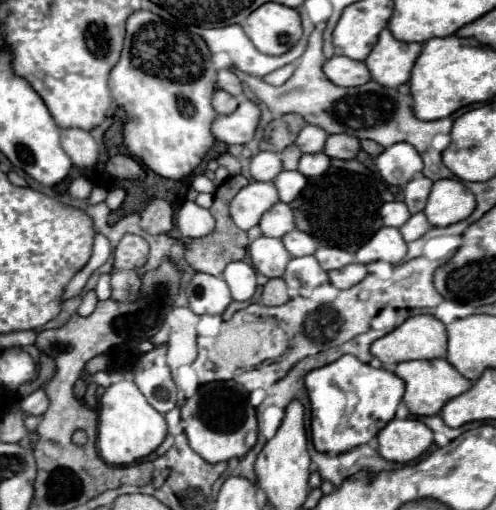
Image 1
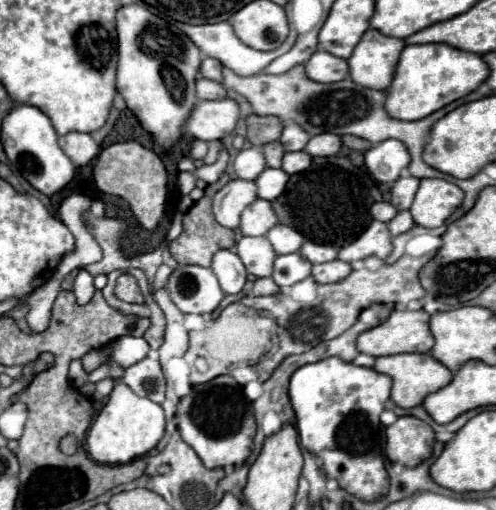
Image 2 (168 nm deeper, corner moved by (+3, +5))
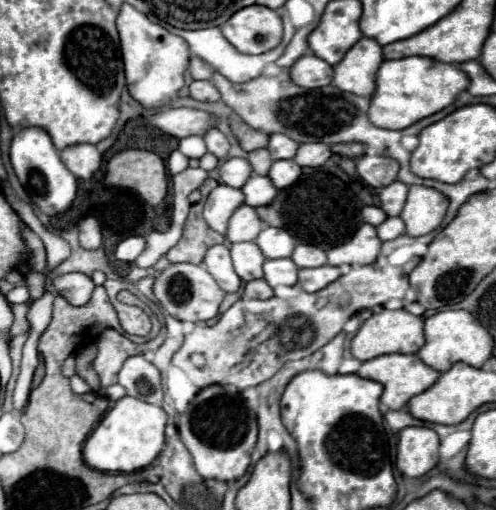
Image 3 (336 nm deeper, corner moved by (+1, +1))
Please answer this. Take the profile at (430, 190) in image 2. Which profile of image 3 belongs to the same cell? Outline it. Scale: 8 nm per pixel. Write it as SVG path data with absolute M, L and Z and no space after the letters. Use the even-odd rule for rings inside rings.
M412 185L406 205L400 213L402 221L406 223L406 233L412 237L432 233L440 227L448 205L450 199L444 193L422 185Z

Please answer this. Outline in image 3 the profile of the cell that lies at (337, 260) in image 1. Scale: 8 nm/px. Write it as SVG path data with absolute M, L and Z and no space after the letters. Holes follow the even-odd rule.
M298 245L292 253L292 259L298 267L322 267L328 263L328 255L316 245Z

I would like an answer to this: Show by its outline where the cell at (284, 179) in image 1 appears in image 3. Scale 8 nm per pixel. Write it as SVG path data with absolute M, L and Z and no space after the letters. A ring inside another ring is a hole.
M252 175L248 179L248 183L242 187L242 191L246 195L244 203L250 207L270 205L270 201L274 201L274 197L278 193L278 189L270 181L270 177L262 177L262 175Z

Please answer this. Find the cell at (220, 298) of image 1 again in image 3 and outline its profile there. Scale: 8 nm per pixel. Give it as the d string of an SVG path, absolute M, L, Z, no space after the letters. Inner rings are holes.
M174 263L156 277L154 295L168 315L180 321L198 323L198 321L208 321L218 315L218 307L226 293L222 293L214 277L210 277L210 273L204 267L192 265L192 263Z

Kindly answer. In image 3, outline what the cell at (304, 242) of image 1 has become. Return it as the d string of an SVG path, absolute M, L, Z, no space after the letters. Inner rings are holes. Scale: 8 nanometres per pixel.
M266 227L256 237L256 245L262 249L266 259L282 259L282 257L290 257L292 255L292 251L296 247L296 241L286 229Z

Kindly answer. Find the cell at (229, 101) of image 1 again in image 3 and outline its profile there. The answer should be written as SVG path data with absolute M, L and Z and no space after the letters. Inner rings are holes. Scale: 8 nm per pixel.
M192 81L190 97L196 101L220 101L220 93L212 81Z

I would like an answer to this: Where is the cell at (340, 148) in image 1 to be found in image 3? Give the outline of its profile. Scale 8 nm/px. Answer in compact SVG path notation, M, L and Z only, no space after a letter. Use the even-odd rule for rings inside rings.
M302 143L298 147L298 153L294 157L294 161L300 165L300 167L320 167L324 165L328 159L332 157L332 151L326 143Z

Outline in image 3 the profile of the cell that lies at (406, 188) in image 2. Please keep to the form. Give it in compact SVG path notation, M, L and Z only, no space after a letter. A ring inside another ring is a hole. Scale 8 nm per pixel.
M394 181L388 187L382 187L378 191L380 201L382 201L382 209L386 211L388 217L396 217L402 213L404 205L406 205L406 197L408 197L408 185L402 181Z

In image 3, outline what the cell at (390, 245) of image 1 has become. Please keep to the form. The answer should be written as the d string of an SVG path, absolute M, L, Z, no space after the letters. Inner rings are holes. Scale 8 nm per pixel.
M362 225L354 237L328 251L330 265L368 265L374 263L380 255L382 241L376 233L376 227Z

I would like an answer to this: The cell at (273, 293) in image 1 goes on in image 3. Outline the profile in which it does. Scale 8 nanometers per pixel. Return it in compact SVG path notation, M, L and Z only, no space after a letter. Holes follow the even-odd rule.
M256 279L256 281L246 283L244 295L250 297L250 299L270 299L274 295L274 291L272 291L272 287L264 279Z

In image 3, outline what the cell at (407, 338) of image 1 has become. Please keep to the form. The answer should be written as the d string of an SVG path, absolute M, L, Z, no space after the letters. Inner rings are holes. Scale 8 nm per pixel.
M384 309L382 313L376 313L376 315L372 315L370 319L364 321L360 331L352 339L350 351L360 361L368 361L368 359L388 355L388 353L418 353L422 349L422 345L426 343L422 325L424 325L424 317L412 315L404 309L400 309L400 311Z

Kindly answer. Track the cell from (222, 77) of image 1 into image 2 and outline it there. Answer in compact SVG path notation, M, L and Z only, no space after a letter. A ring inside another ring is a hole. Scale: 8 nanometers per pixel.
M206 57L206 59L202 59L200 73L202 73L202 77L206 77L206 79L220 81L220 79L222 79L222 65L220 65L220 61Z

